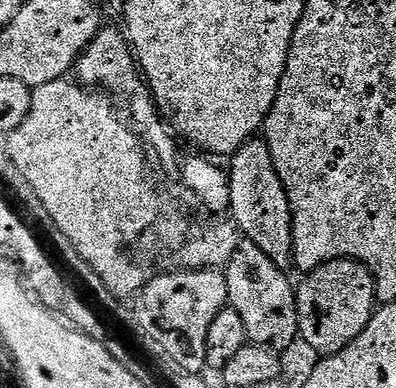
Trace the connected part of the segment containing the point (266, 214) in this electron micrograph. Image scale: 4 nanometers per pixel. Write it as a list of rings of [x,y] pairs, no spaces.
[[[253,137],[230,156],[227,164],[230,181],[231,222],[247,242],[258,245],[274,265],[285,269],[293,266],[292,246],[292,210],[286,197],[286,189],[282,185],[282,177],[278,177],[278,169],[274,169],[274,157],[270,157],[270,149],[263,138]]]

